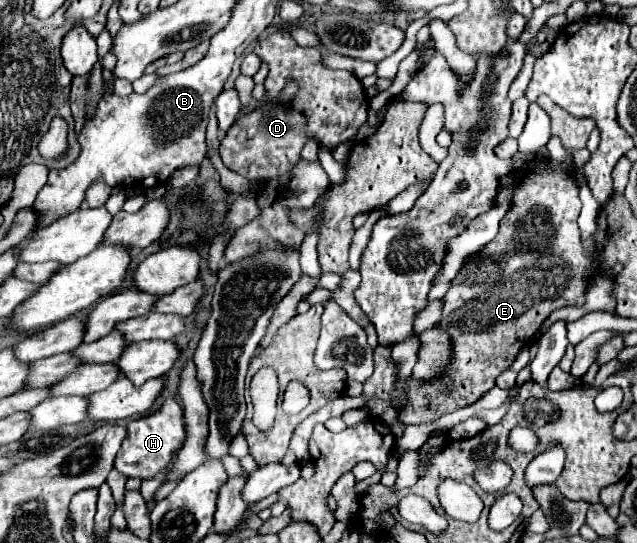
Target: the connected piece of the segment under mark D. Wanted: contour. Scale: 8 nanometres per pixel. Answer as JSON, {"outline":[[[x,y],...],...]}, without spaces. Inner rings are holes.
{"outline":[[[284,30],[260,40],[254,54],[270,68],[264,82],[266,98],[260,102],[260,108],[234,122],[220,142],[220,158],[232,172],[242,174],[248,180],[274,180],[296,166],[296,158],[308,140],[316,140],[318,146],[332,150],[342,142],[352,140],[366,122],[368,96],[364,86],[360,88],[360,80],[348,70],[330,70],[322,66],[318,48],[298,46]],[[290,80],[294,80],[300,90],[292,100],[282,102],[280,94]]]}

